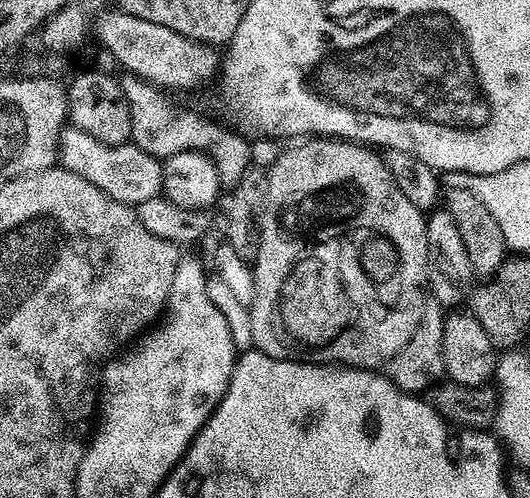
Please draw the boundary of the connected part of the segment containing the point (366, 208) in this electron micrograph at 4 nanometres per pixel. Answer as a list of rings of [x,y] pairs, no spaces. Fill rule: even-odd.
[[[311,137],[306,141],[299,141],[296,147],[288,149],[284,155],[279,155],[275,159],[272,167],[266,168],[267,172],[267,204],[263,210],[263,218],[259,229],[259,252],[253,264],[255,279],[255,290],[253,301],[250,306],[252,317],[252,341],[254,350],[265,353],[274,359],[291,359],[295,363],[322,363],[324,365],[342,365],[344,367],[358,367],[360,369],[382,368],[413,337],[413,329],[417,329],[417,321],[421,321],[421,313],[425,306],[425,284],[427,282],[427,221],[424,212],[413,201],[405,198],[405,193],[396,187],[395,178],[391,176],[391,170],[387,167],[387,160],[378,150],[361,143],[352,143],[345,139],[334,137]],[[301,263],[317,263],[323,269],[331,269],[337,279],[337,287],[341,289],[341,295],[345,299],[345,319],[341,327],[325,341],[305,341],[297,337],[287,321],[285,321],[285,311],[283,311],[283,299],[285,299],[285,287],[297,267]]]

